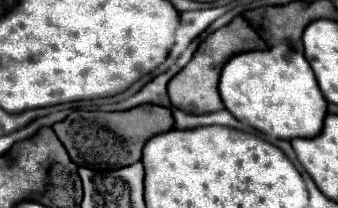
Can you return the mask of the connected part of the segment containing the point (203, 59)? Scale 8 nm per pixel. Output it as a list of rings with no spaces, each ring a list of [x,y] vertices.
[[[236,16],[230,24],[226,24],[224,28],[216,30],[214,34],[210,34],[196,50],[194,58],[170,80],[168,84],[168,96],[174,108],[180,108],[188,114],[210,114],[210,112],[218,112],[224,108],[220,96],[218,96],[218,78],[220,78],[220,70],[224,68],[224,64],[236,56],[238,52],[246,52],[246,50],[264,50],[266,44],[264,40],[248,26],[248,22],[242,16]]]

